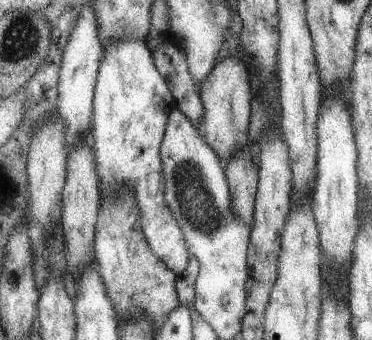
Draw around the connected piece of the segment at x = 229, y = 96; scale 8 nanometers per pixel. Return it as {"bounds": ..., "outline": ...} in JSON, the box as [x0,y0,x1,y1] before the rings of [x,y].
{"bounds":[193,58,251,166],"outline":[[[225,58],[212,66],[204,76],[197,88],[201,102],[202,115],[200,121],[193,126],[199,136],[211,147],[216,157],[223,166],[242,147],[249,145],[247,142],[247,124],[251,92],[249,90],[249,76],[245,65],[235,58]]]}

